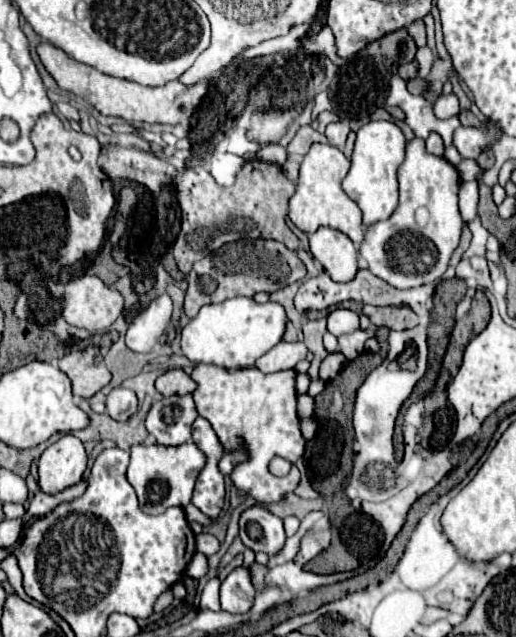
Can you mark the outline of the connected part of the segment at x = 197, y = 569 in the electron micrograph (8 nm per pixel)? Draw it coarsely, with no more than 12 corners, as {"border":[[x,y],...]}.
{"border":[[193,556],[185,574],[201,578],[207,574],[207,556]]}

